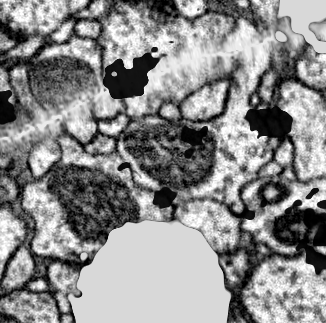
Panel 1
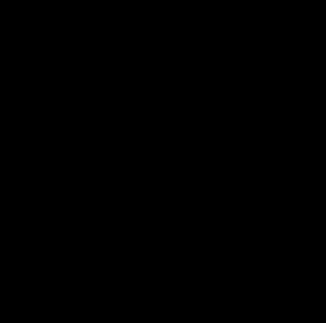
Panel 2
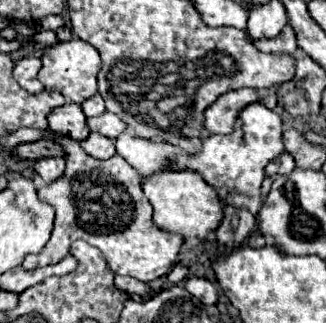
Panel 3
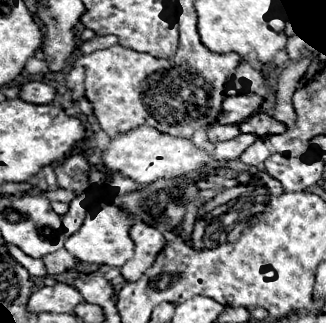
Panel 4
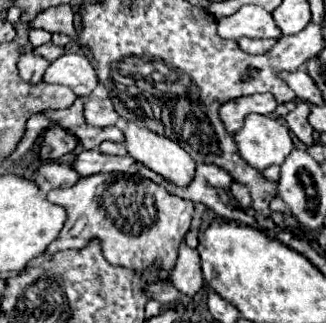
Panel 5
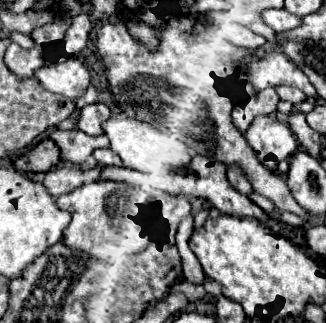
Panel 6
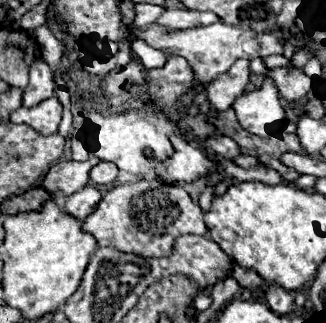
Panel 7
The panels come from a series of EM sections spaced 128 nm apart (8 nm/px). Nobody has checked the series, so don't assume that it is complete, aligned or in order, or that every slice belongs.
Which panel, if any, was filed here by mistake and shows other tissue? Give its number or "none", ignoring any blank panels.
none

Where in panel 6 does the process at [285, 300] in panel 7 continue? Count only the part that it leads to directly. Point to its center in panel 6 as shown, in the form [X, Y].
[231, 316]

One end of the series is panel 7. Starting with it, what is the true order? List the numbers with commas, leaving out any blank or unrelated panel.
7, 6, 5, 4, 3, 1

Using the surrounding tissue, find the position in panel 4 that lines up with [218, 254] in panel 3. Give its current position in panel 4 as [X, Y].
[62, 130]

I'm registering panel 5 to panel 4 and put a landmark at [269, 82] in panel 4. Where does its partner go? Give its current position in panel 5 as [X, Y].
[26, 163]

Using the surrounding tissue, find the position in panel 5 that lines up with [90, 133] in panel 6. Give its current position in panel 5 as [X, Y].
[98, 126]

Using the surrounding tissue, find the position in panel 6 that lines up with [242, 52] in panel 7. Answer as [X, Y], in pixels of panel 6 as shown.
[275, 81]

